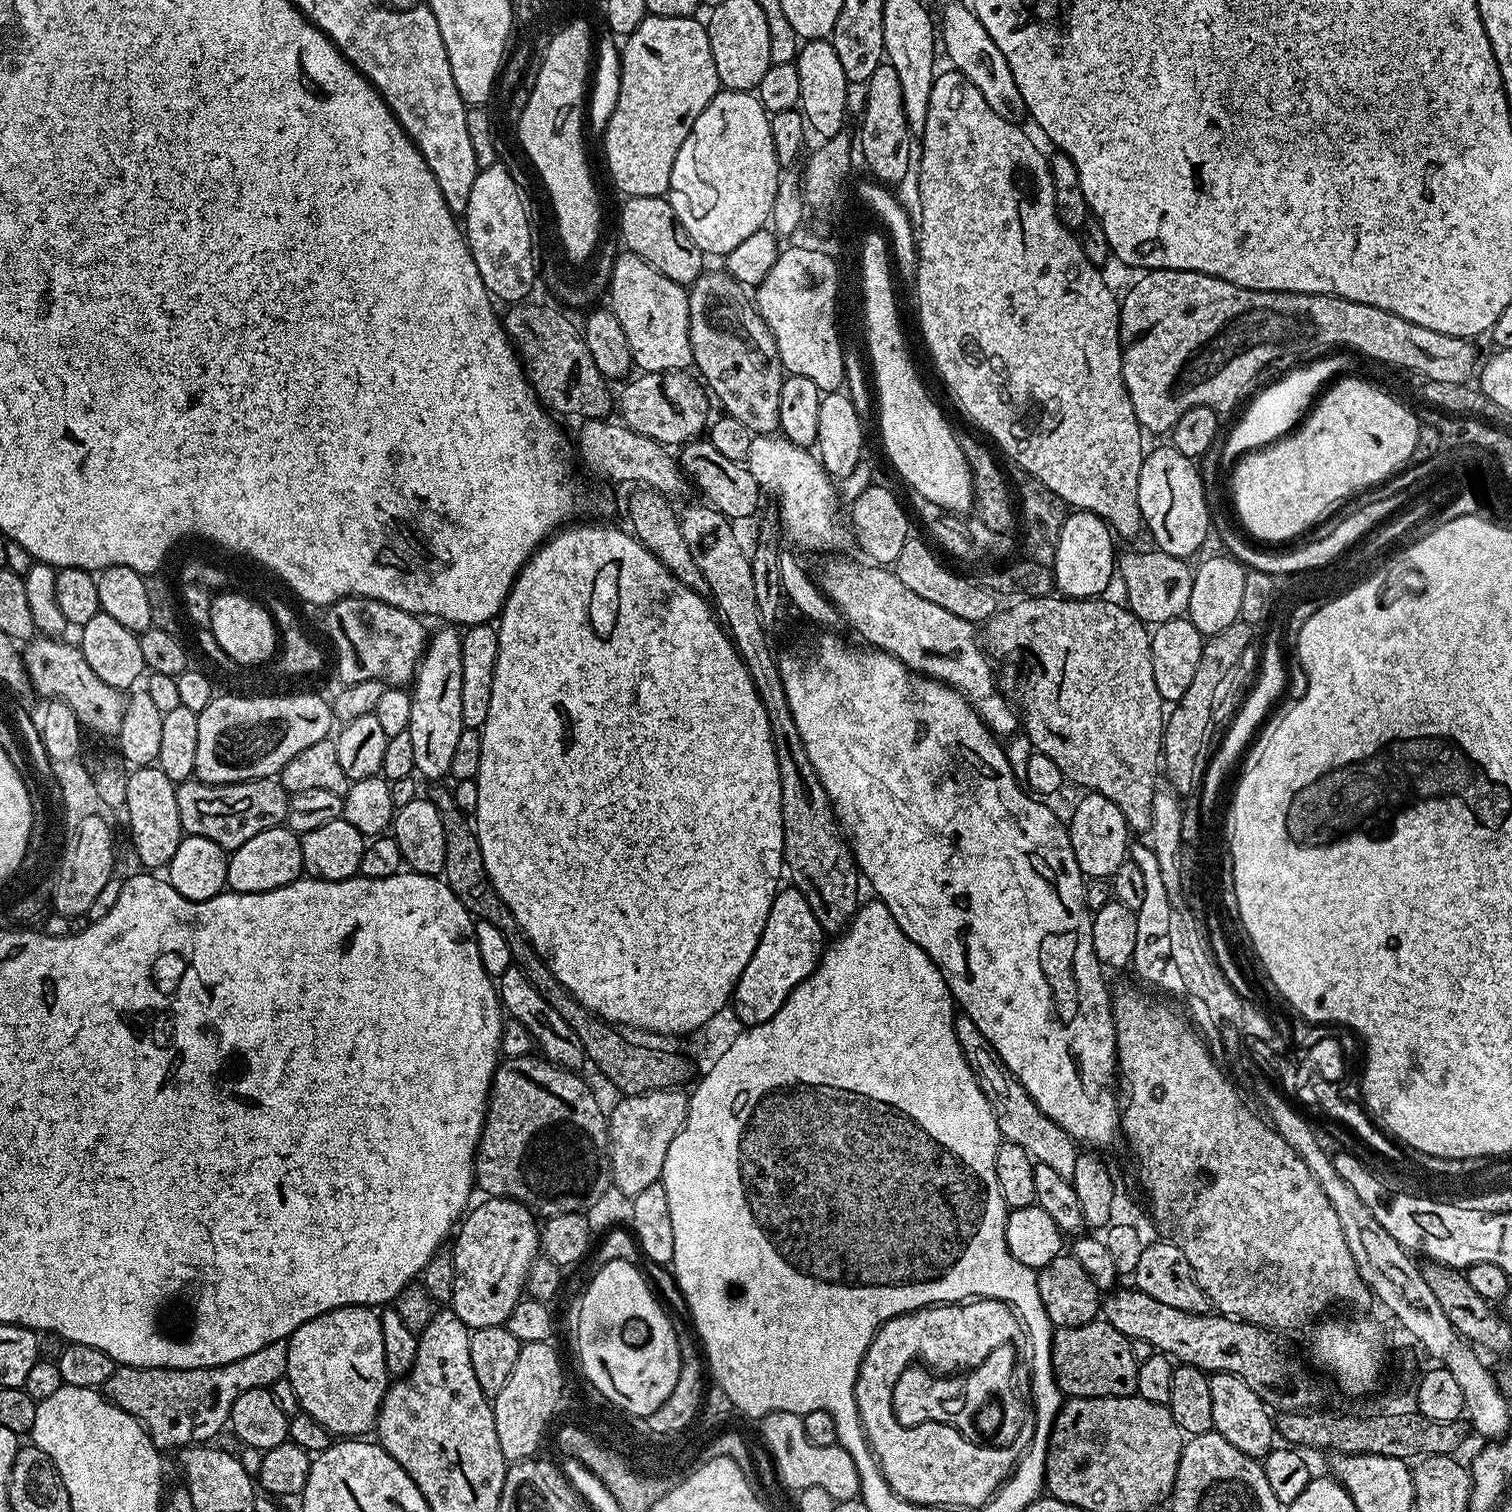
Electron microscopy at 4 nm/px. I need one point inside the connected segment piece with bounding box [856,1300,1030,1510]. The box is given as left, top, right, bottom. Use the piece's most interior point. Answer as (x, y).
(945, 1470)

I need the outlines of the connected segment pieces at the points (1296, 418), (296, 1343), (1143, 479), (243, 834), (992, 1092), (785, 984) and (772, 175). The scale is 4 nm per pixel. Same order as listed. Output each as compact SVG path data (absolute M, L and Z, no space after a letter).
M1338 350L1317 360L1311 360L1306 365L1299 365L1281 377L1277 377L1272 383L1265 385L1251 397L1245 405L1247 408L1240 420L1228 430L1228 436L1221 452L1221 465L1233 465L1243 455L1271 444L1291 432L1307 413L1325 384L1347 373L1344 372L1347 369L1352 369L1354 359L1356 359L1355 355L1351 351Z
M362 1304L335 1308L298 1326L298 1330L292 1332L286 1343L286 1378L290 1386L294 1386L294 1394L298 1394L301 1413L326 1426L326 1430L336 1438L360 1438L371 1433L376 1423L376 1415L380 1412L380 1403L384 1401L390 1383L386 1358L382 1354L382 1326L379 1315L371 1307Z
M1156 448L1145 455L1138 478L1138 506L1143 527L1152 531L1152 540L1157 549L1171 556L1192 558L1210 534L1210 507L1204 497L1206 487L1200 477L1199 467L1189 457L1183 456L1176 448Z
M271 776L233 784L207 784L193 778L176 784L176 797L181 829L190 836L210 838L225 850L250 842L262 830L281 827L288 819L290 794Z
M963 1014L957 1015L952 1021L954 1034L958 1038L958 1046L970 1066L970 1070L980 1081L982 1094L986 1094L986 1102L990 1102L990 1110L998 1122L998 1130L1004 1140L1014 1142L1026 1150L1035 1163L1050 1166L1054 1174L1071 1180L1074 1174L1074 1162L1078 1155L1077 1141L1063 1132L1060 1127L1026 1094L1026 1090L1016 1080L1014 1074L998 1058L998 1054L986 1042L982 1030L974 1026L974 1022Z
M794 886L787 887L777 891L762 938L732 994L730 1004L743 1027L769 1021L782 1008L790 993L817 967L826 947L826 933L820 929L805 896Z
M721 90L715 93L711 99L712 101L707 101L704 104L702 114L698 114L698 118L694 122L694 126L690 130L686 142L682 142L682 150L674 153L674 170L666 173L670 178L670 186L666 190L666 198L678 218L678 222L682 222L686 234L690 234L690 238L694 238L694 246L698 246L709 257L720 256L720 258L727 258L730 250L734 250L734 246L739 246L746 238L750 238L750 234L754 234L754 230L763 228L769 223L772 215L772 207L774 206L774 198L778 194L778 178L780 177L782 166L778 162L776 151L774 150L770 113L764 109L762 102L756 95L752 92L729 92Z

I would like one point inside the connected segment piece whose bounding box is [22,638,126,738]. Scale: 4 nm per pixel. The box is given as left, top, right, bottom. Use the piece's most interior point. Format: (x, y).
(57, 670)

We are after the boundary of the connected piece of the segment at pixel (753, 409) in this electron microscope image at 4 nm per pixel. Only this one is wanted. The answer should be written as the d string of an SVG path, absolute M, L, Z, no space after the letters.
M705 271L688 293L692 364L704 375L703 383L720 399L725 413L742 422L754 434L772 434L780 427L778 398L786 375L774 334L760 317L745 285L727 271Z

